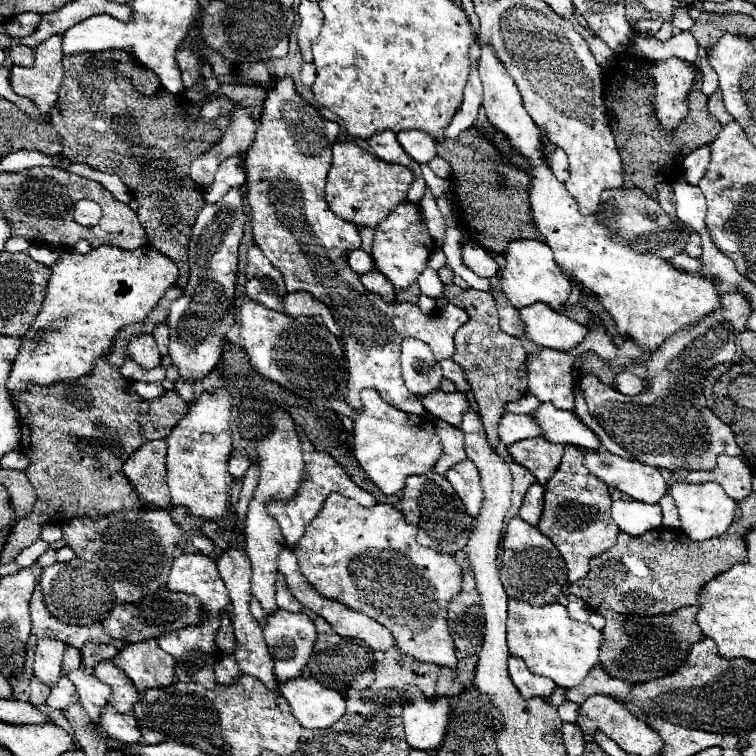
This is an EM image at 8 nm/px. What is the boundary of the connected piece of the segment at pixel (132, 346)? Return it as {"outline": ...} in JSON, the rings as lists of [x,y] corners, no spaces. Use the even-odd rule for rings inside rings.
{"outline":[[[148,333],[140,335],[140,337],[132,337],[128,341],[126,355],[128,355],[130,361],[142,365],[144,369],[154,369],[162,361],[162,355],[160,355],[160,351],[156,347],[156,341]]]}

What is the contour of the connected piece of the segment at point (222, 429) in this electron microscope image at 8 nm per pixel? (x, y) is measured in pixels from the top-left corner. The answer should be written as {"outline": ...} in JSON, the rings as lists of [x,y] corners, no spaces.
{"outline":[[[228,391],[204,393],[190,411],[180,419],[180,423],[172,429],[168,437],[168,485],[172,491],[172,505],[186,507],[190,515],[200,517],[222,517],[228,505],[228,493],[234,483],[228,473],[228,459],[232,453],[232,437],[230,437],[230,407],[232,395]]]}

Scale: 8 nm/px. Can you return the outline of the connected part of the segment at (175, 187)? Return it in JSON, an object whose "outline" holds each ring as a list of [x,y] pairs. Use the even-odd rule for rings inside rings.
{"outline":[[[92,53],[64,55],[62,65],[64,79],[60,85],[60,97],[50,113],[50,123],[62,139],[62,155],[68,159],[76,159],[76,163],[86,163],[102,173],[118,175],[124,181],[132,197],[138,201],[138,219],[146,229],[148,245],[156,247],[162,255],[176,263],[180,271],[176,287],[184,289],[188,283],[188,235],[192,231],[194,219],[204,207],[204,189],[192,183],[188,167],[194,157],[200,157],[206,149],[210,149],[216,141],[222,139],[230,119],[222,115],[214,121],[202,121],[202,105],[192,105],[188,103],[188,99],[184,99],[184,95],[172,95],[166,89],[158,89],[156,95],[146,97],[134,89],[128,77],[118,73],[114,67],[108,67],[108,63],[94,67],[96,63]]]}

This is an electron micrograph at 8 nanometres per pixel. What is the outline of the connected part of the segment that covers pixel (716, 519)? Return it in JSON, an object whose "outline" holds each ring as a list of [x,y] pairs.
{"outline":[[[674,483],[672,499],[674,505],[678,507],[682,531],[694,541],[706,541],[726,533],[734,519],[736,501],[730,499],[718,483]]]}

